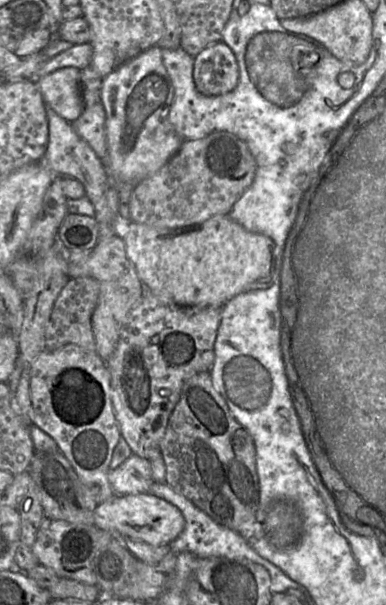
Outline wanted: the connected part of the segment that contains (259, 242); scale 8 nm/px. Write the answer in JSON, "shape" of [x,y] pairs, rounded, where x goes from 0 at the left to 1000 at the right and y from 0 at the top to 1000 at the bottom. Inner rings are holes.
{"shape":[[[591,354],[461,379],[334,367],[311,388],[373,474],[420,498],[567,507],[622,484],[702,473],[707,398],[637,380]]]}

